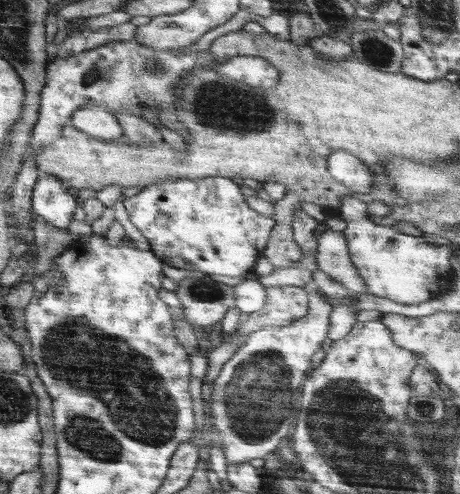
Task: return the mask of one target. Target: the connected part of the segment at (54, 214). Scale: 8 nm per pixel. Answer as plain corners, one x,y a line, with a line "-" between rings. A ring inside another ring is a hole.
40,174
32,192
32,214
60,229
68,229
76,207
81,205
76,193
72,192
58,176

